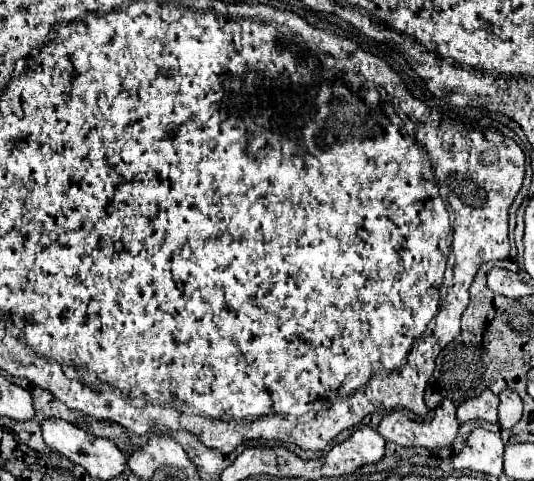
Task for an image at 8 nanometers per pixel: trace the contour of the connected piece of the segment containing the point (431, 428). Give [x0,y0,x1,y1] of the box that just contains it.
[376,398,458,448]

